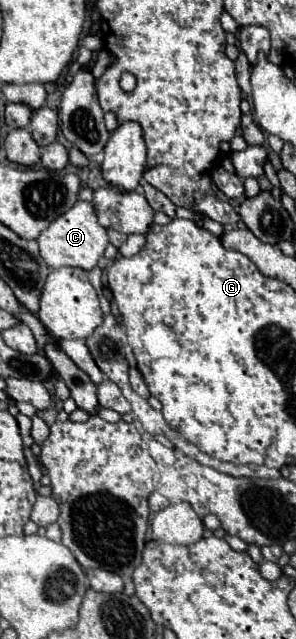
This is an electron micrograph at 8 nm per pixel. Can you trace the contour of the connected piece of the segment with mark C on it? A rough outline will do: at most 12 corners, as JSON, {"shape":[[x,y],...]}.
{"shape":[[89,201],[37,239],[49,267],[93,269],[109,245]]}

